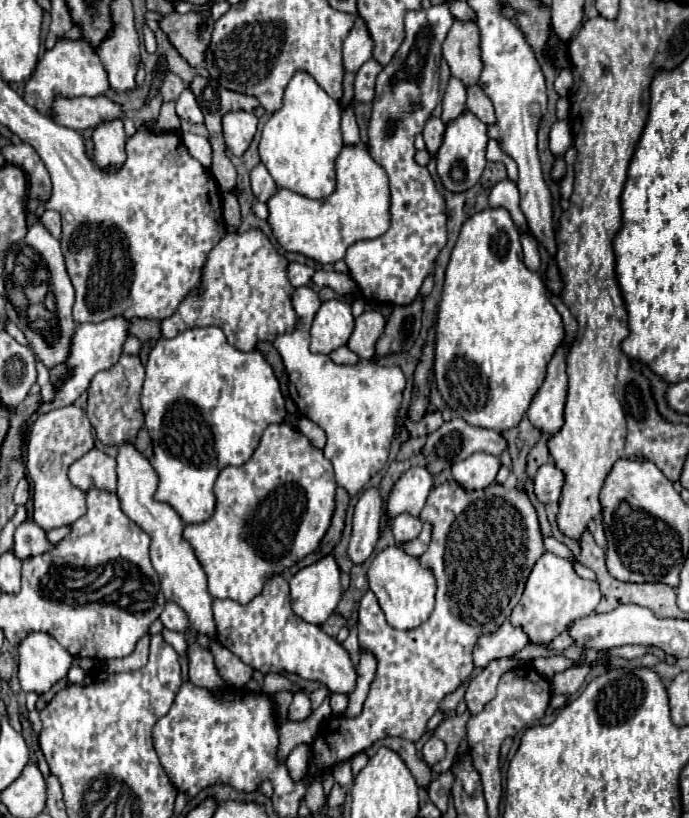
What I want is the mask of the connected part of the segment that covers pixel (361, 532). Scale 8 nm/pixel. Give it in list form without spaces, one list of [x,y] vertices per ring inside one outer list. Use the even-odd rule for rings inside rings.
[[[367,488],[357,506],[353,516],[353,530],[347,554],[353,564],[363,564],[379,538],[379,518],[381,518],[381,496],[377,488]]]

